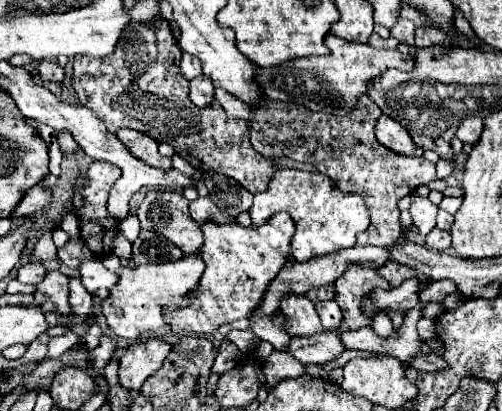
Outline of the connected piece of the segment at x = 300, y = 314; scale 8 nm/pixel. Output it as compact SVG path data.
M290 293L288 297L282 299L280 309L282 309L282 313L288 313L288 317L292 317L294 325L288 325L290 337L320 333L320 329L322 329L320 317L314 309L314 301L310 301L306 295Z

